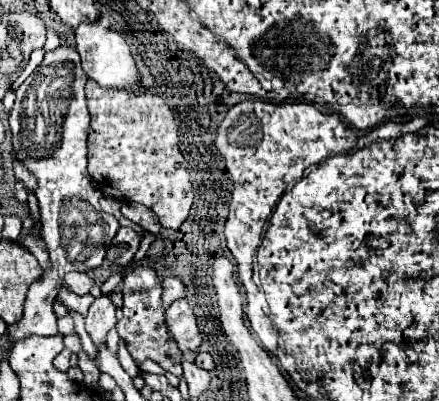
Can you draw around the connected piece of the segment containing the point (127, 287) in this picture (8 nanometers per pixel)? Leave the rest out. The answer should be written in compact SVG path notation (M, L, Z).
M137 266L123 278L123 318L117 322L117 332L125 340L129 354L135 362L153 360L163 366L167 372L175 374L177 378L183 376L181 368L181 350L169 336L165 328L165 308L161 302L161 280L157 274L147 266Z

